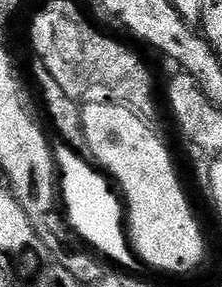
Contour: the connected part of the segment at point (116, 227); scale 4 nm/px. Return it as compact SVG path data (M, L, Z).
M68 146L62 149L62 152L56 153L55 164L59 169L59 196L63 201L63 208L65 204L70 226L90 244L88 247L94 253L102 252L107 259L114 260L121 267L118 269L129 270L133 260L135 264L135 256L127 239L127 228L123 223L123 204L118 193L111 187L110 181L88 159L82 158Z

